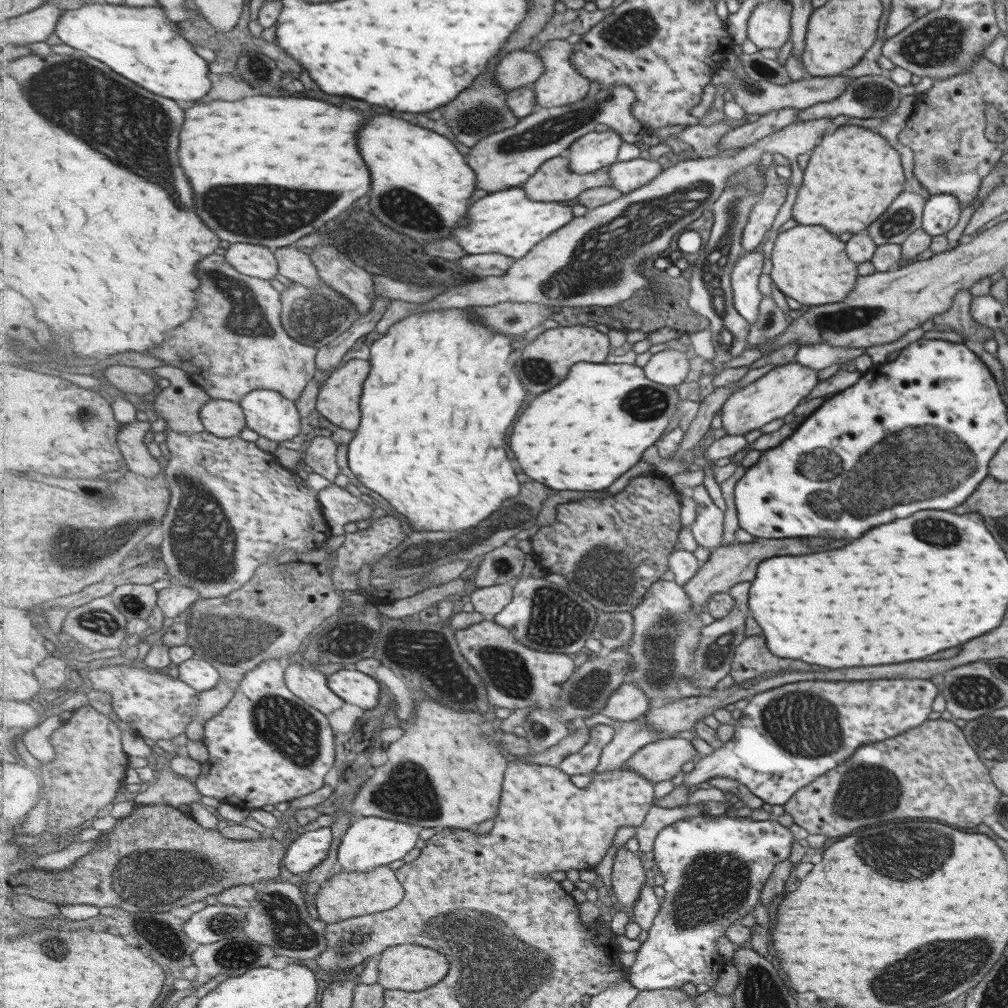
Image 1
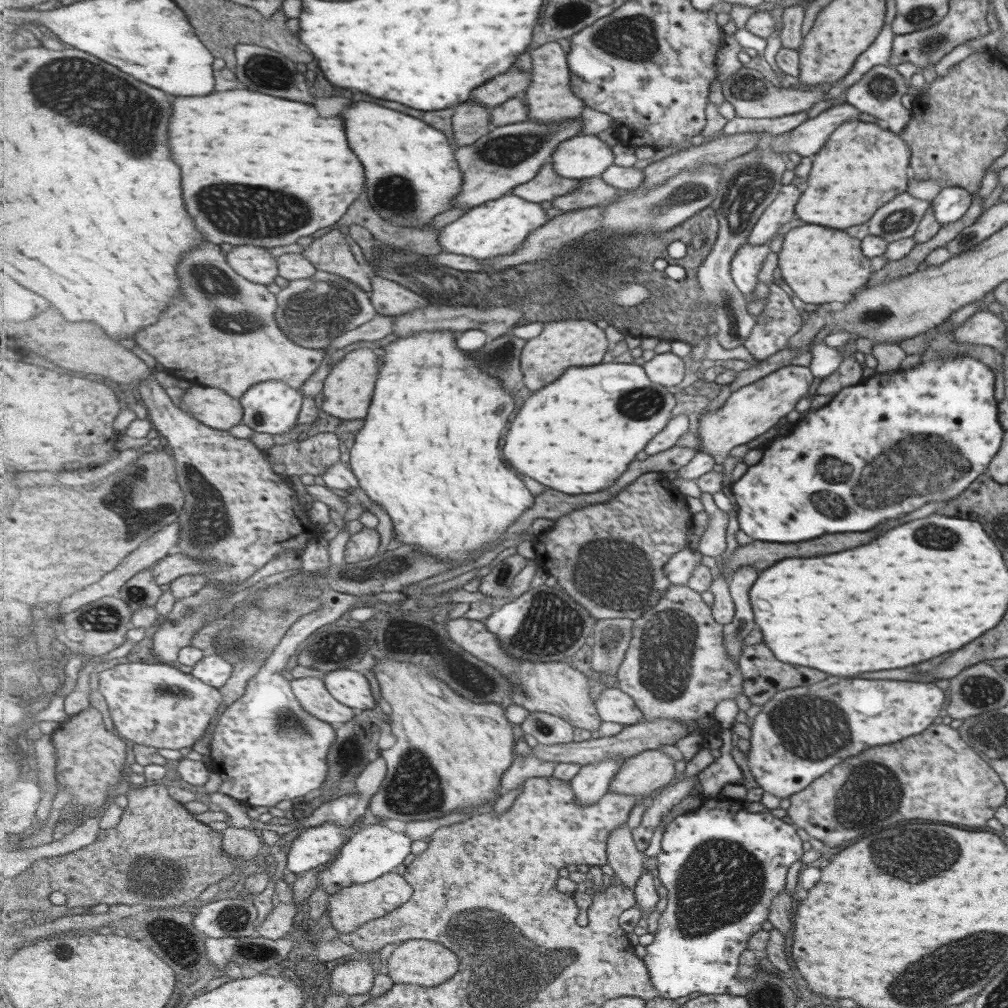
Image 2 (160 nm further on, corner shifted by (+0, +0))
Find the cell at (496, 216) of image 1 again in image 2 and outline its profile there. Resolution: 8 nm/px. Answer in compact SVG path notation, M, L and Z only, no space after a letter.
M511 192L499 200L472 207L456 221L446 225L440 230L440 245L445 253L493 259L514 253L521 245L525 245L531 231L550 220L541 208L541 203L525 200Z

